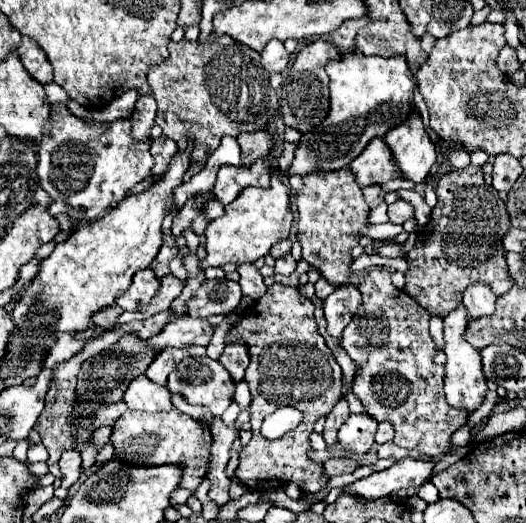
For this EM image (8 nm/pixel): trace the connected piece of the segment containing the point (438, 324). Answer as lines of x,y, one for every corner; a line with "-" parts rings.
432,315
430,317
430,333
432,333
432,339
436,341
436,348
443,350
444,349
444,325
442,325
442,317
438,315

